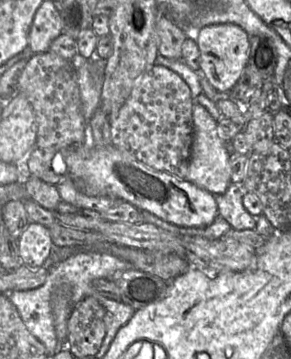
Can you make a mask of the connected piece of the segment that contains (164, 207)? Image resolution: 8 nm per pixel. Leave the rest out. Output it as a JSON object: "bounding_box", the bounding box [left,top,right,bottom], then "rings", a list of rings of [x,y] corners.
{"bounding_box":[64,127,218,227],"rings":[[[85,127],[85,143],[72,144],[75,150],[64,157],[68,178],[87,196],[108,196],[122,199],[141,211],[148,211],[160,219],[182,227],[203,227],[218,216],[215,196],[186,179],[147,166],[133,155],[113,144],[94,144],[92,129]]]}

